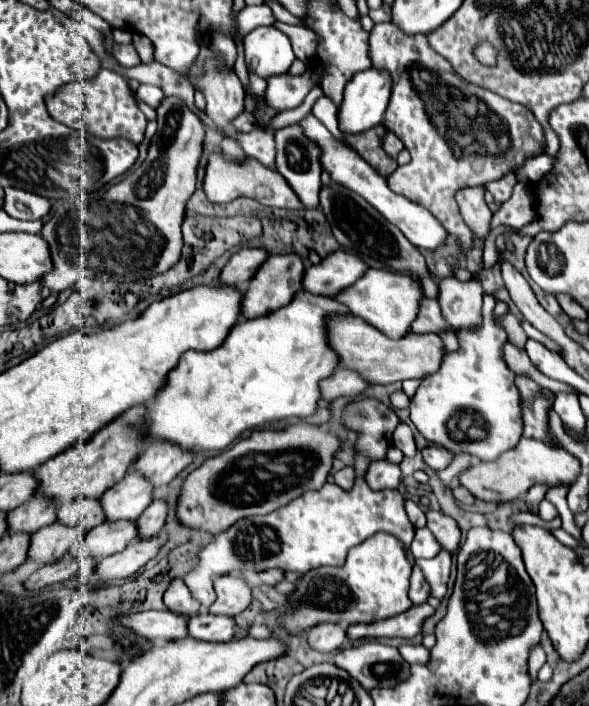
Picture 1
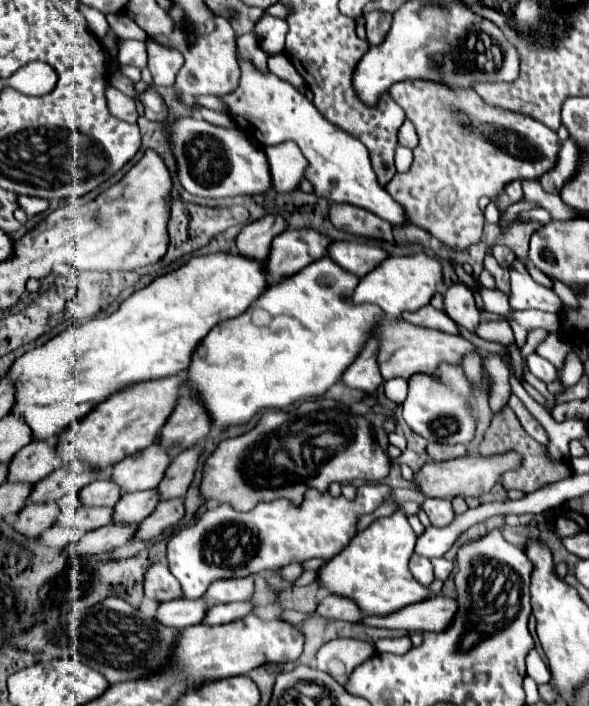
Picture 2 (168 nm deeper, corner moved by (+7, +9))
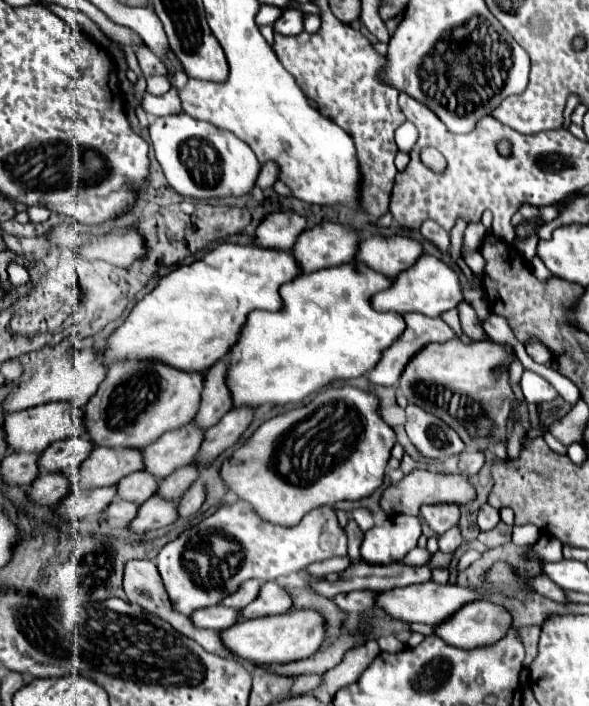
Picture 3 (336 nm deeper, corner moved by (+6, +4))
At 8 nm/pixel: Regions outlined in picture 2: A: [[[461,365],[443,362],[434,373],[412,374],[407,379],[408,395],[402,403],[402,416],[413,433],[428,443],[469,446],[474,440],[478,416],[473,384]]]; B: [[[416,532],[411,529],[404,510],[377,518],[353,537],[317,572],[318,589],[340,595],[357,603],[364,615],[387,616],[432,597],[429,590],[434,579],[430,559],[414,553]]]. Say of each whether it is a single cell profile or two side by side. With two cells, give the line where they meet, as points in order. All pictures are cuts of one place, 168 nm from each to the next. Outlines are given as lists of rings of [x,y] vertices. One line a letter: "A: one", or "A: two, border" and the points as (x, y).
A: one
B: two, border (413, 552), (407, 562), (408, 570), (422, 585), (427, 587)

